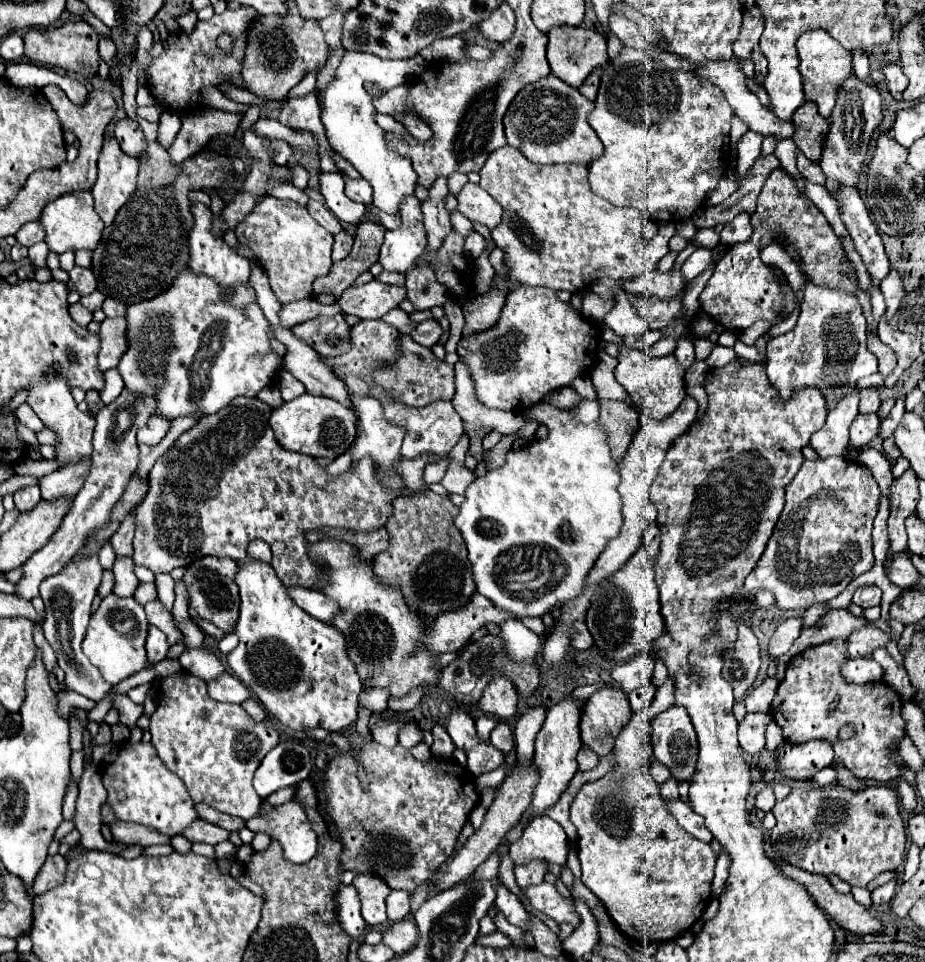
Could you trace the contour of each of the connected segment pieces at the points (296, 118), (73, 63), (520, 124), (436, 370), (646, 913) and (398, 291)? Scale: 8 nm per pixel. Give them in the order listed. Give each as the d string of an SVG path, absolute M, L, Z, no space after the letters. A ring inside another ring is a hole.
M311 92L307 96L303 96L303 98L287 100L285 108L283 108L281 116L279 116L279 122L289 126L289 128L295 128L295 130L309 130L317 138L319 156L323 158L323 170L333 172L337 168L335 168L333 160L329 158L331 144L327 140L327 134L325 134L325 128L323 128L323 122L319 118L319 114L321 114L321 108L319 108L317 96Z
M67 22L57 28L49 28L45 32L41 30L29 30L25 36L25 56L35 64L45 66L57 66L71 74L91 78L97 74L99 68L99 36L95 36L95 30L85 22Z
M557 76L537 80L525 86L509 104L503 126L507 144L523 152L523 156L535 164L583 164L589 166L603 154L603 144L595 130L587 124L587 116L593 110L593 102L579 94Z
M401 336L401 352L397 360L381 370L375 372L375 380L391 392L395 398L409 406L429 406L439 400L453 400L455 394L455 374L453 366L449 366L445 360L439 360L431 348L425 348L417 344L411 336Z
M671 678L657 690L655 700L647 708L647 720L635 716L615 740L615 766L599 780L583 784L581 792L571 804L571 822L577 828L577 854L581 862L581 882L605 904L607 914L613 918L617 928L629 938L639 932L645 942L667 942L675 940L683 932L691 930L693 924L703 916L705 906L711 898L711 880L715 868L715 854L709 844L695 840L685 832L677 820L667 810L665 800L659 794L659 786L647 776L651 766L649 754L645 750L645 736L651 732L651 720L667 710L673 700Z
M371 280L357 288L347 288L339 298L343 314L353 314L361 320L381 318L389 310L397 308L407 296L405 286L391 286L379 280Z

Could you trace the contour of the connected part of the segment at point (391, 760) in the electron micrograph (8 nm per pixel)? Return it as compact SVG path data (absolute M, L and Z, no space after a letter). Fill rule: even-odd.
M363 744L355 754L341 754L333 758L325 772L325 794L327 794L327 814L333 818L341 842L345 846L341 862L347 870L375 872L391 888L413 892L423 886L435 870L449 858L455 848L457 836L465 826L471 810L477 806L479 796L473 786L471 774L461 768L455 760L439 760L433 758L429 762L419 762L411 756L403 746L385 748L381 744ZM357 760L361 760L363 768L369 776L369 790L363 790L357 778Z

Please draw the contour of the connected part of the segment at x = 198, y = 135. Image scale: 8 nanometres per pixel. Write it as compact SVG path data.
M215 108L185 114L181 129L169 148L171 160L181 164L183 160L199 152L213 136L235 134L241 118L243 114L239 112L223 112Z

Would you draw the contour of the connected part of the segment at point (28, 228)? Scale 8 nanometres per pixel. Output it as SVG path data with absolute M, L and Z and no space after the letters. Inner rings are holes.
M29 222L29 224L25 224L17 234L15 234L15 238L17 238L17 242L19 244L23 244L23 246L33 246L33 244L37 244L37 242L43 242L45 240L45 232L43 232L43 226L41 224L37 224L37 222Z

